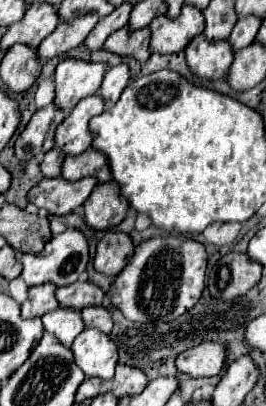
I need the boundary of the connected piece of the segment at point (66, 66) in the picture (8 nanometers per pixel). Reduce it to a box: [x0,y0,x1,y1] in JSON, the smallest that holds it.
[55,57,107,111]

